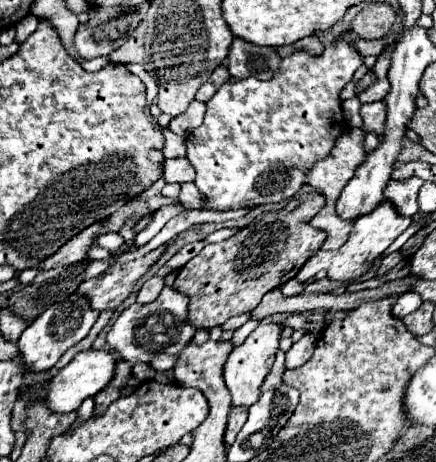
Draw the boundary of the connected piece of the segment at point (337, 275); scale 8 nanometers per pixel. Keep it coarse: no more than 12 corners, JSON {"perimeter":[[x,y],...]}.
{"perimeter":[[388,201],[356,217],[348,241],[318,251],[296,279],[320,269],[330,279],[350,281],[408,227]]}

